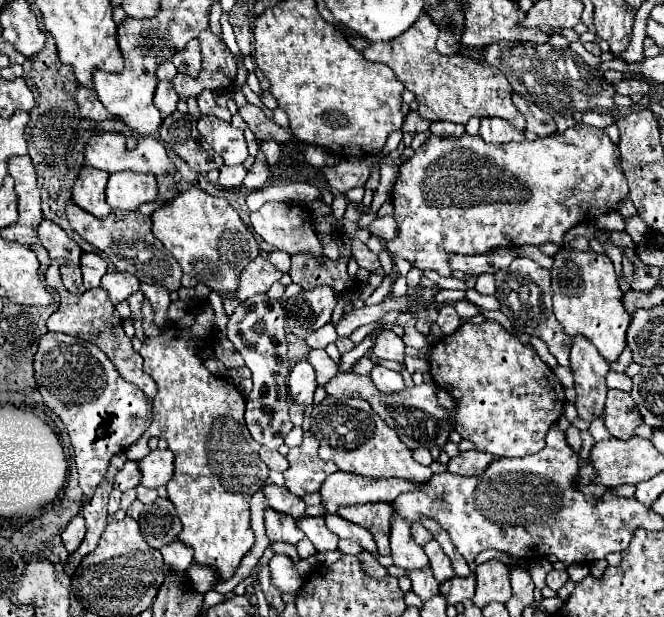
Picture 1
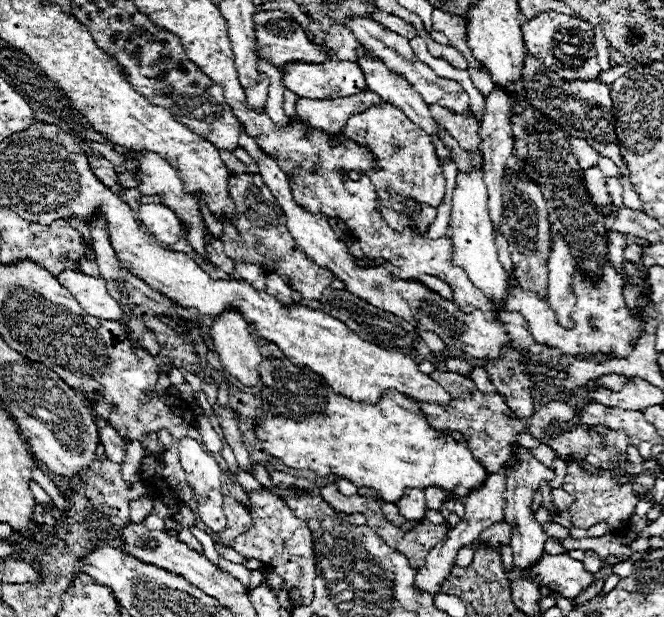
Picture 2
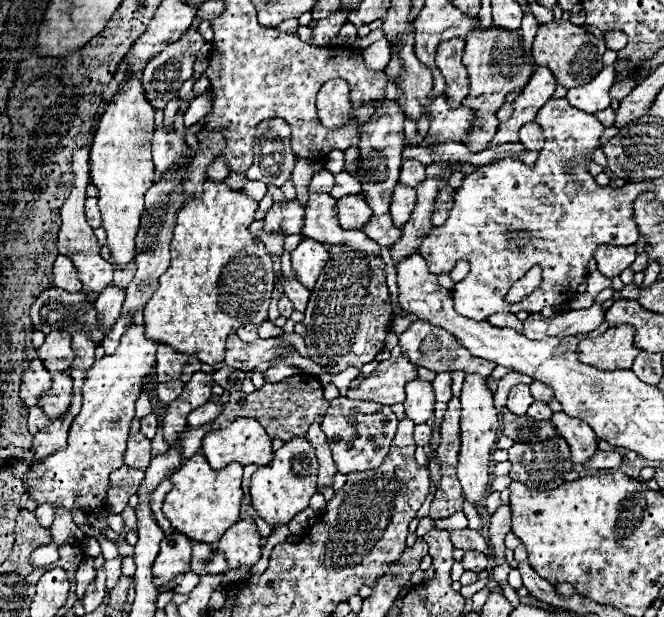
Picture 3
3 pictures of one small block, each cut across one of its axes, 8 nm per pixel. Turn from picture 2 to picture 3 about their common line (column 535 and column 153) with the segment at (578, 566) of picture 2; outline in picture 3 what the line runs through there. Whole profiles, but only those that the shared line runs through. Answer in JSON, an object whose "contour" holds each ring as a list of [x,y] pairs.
{"contour":[[[170,534],[160,542],[158,558],[152,566],[152,580],[156,586],[164,586],[168,580],[178,574],[186,574],[190,570],[192,556],[192,540],[184,534]]]}

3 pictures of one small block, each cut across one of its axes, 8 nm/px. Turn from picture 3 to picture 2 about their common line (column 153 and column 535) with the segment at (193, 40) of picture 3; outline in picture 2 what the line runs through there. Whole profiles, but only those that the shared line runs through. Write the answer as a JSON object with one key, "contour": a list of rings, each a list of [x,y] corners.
{"contour":[[[528,54],[524,62],[524,88],[530,98],[530,102],[540,108],[544,114],[554,118],[570,136],[574,138],[584,138],[600,156],[610,158],[622,176],[630,176],[630,170],[626,162],[622,160],[620,146],[618,146],[618,136],[614,130],[614,114],[612,114],[612,98],[610,98],[610,86],[602,82],[582,82],[582,80],[572,80],[566,82],[558,78],[558,74],[546,70],[546,66],[536,60],[534,56]]]}

